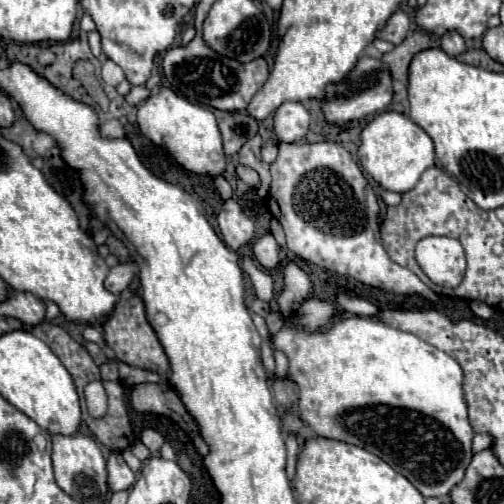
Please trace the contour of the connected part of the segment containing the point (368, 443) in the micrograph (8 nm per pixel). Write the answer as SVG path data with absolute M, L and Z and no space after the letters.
M348 317L328 331L316 333L284 327L274 337L274 349L286 353L290 361L288 373L298 385L300 419L318 437L364 447L404 475L424 497L444 499L464 479L474 455L474 429L468 421L462 367L448 353L372 317Z

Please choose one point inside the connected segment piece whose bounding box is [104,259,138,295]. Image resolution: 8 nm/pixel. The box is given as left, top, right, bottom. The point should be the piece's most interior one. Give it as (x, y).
(119, 278)

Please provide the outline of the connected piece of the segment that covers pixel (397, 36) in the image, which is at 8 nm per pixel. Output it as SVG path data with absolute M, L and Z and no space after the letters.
M396 11L390 17L390 23L380 31L378 37L384 39L384 41L390 41L394 45L398 45L398 43L404 41L404 37L408 35L408 31L410 31L410 19L408 19L408 15L404 11Z

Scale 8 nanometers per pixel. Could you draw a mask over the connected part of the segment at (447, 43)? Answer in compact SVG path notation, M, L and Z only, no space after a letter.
M446 31L446 33L442 35L442 39L440 39L440 47L442 47L450 57L456 57L456 55L460 55L460 53L466 49L464 39L462 39L456 31Z

